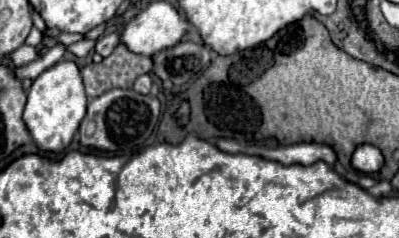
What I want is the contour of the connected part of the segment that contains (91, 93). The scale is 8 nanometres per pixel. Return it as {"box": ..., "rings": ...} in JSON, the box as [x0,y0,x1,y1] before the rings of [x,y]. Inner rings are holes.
{"box":[81,44,153,98],"rings":[[[121,44],[111,52],[111,56],[103,58],[103,62],[91,62],[81,70],[87,98],[97,98],[111,88],[131,88],[135,78],[149,74],[153,66],[151,56],[133,54],[125,44]]]}

